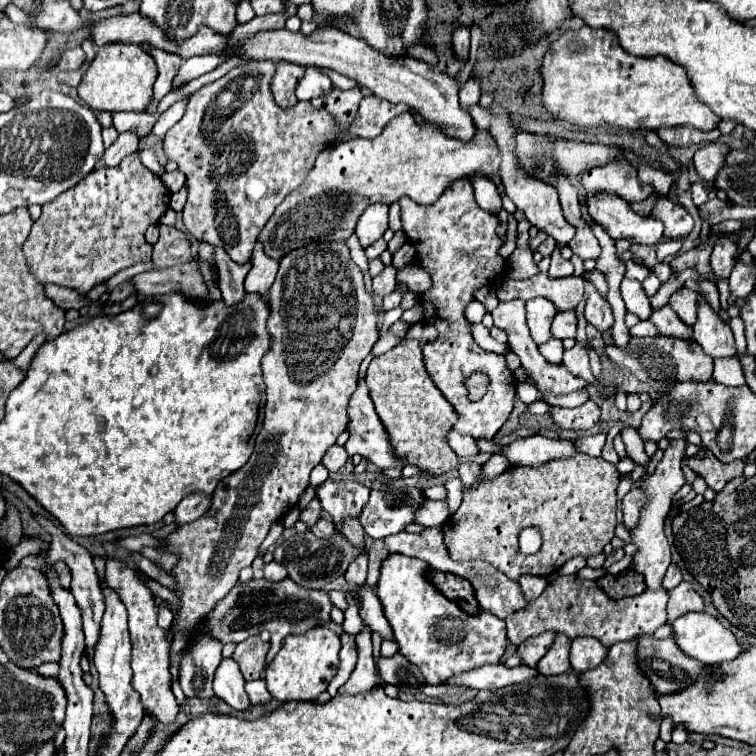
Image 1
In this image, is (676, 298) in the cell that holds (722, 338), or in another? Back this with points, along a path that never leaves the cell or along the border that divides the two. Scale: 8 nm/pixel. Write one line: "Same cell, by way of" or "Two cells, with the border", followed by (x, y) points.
Two cells, with the border (692, 326), (695, 324), (698, 313), (698, 301), (696, 298), (696, 293)

